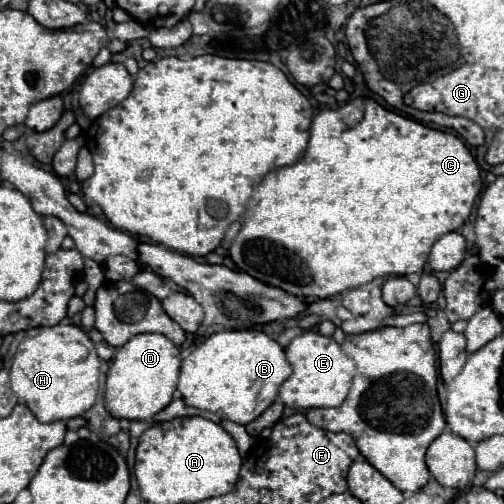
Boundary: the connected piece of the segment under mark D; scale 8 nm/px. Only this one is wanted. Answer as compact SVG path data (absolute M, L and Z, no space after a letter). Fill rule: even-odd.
M139 333L131 337L123 347L117 349L107 375L107 407L113 417L121 419L147 419L165 409L173 391L177 389L177 379L181 371L179 347L161 333Z

